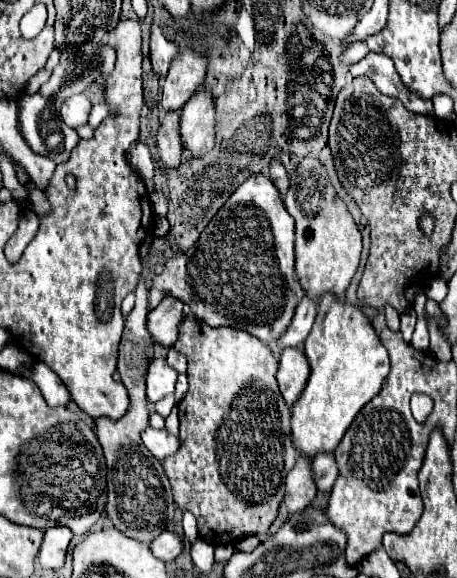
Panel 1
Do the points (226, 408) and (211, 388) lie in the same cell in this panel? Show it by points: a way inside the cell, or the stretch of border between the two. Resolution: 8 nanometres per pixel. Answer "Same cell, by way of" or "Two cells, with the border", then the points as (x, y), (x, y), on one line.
Same cell, by way of (222, 395)

